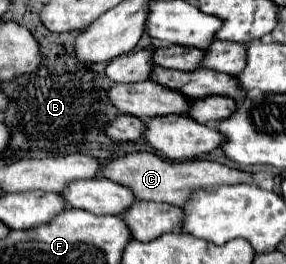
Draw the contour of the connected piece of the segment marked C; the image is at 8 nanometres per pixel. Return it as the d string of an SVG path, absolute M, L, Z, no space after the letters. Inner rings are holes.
M129 153L123 157L111 157L103 163L101 175L109 181L115 181L135 195L141 201L157 201L181 207L187 201L187 195L193 189L211 187L211 185L229 185L229 183L253 183L253 175L237 169L229 169L215 161L191 159L191 161L165 161L153 153Z

